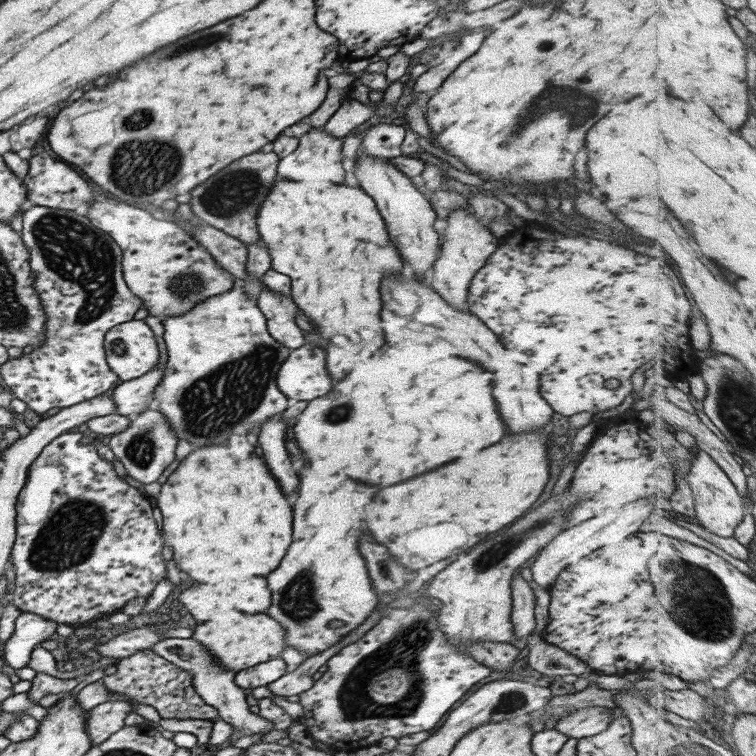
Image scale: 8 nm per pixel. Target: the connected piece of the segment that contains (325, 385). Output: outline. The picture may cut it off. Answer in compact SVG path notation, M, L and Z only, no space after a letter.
M310 343L294 349L277 374L278 388L291 402L327 395L332 390L332 382L326 352Z

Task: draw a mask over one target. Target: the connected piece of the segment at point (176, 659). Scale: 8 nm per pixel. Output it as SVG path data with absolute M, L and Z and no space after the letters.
M165 638L156 643L152 650L158 656L169 660L172 664L187 670L192 677L192 686L195 691L204 699L206 704L215 706L219 712L218 718L231 724L236 730L241 730L246 735L264 734L273 728L273 722L252 713L246 703L244 689L235 683L235 672L225 669L209 650L202 644L198 644L192 638Z

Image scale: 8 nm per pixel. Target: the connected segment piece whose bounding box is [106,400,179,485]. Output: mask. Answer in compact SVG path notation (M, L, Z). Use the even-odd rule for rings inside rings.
M156 400L140 414L133 416L128 428L118 431L106 438L116 459L120 460L126 469L126 474L142 484L156 482L160 475L175 460L174 450L179 438L171 424L158 408Z

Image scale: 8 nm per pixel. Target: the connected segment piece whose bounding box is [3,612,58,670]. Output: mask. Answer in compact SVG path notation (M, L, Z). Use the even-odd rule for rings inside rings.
M20 613L12 637L6 641L5 664L18 670L26 668L36 644L56 637L57 623L34 613Z

